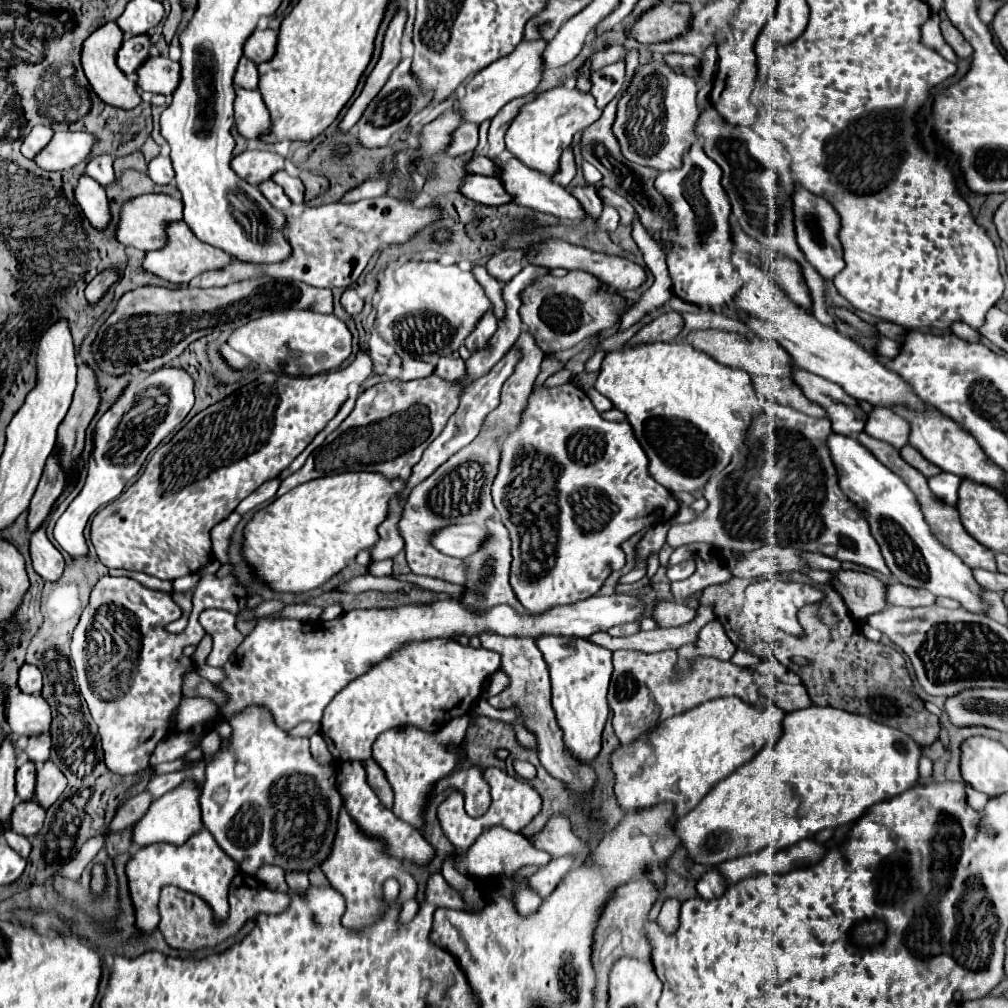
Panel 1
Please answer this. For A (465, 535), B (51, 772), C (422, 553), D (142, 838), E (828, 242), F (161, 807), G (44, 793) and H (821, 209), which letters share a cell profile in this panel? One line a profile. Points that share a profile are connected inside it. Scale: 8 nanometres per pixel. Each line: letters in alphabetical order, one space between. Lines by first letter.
A
B G
C
D F
E H

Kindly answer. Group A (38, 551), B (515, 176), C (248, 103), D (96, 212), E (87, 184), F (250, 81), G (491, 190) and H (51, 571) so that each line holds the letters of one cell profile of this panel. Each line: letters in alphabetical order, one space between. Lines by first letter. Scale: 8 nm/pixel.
A H
B
C
D E
F
G

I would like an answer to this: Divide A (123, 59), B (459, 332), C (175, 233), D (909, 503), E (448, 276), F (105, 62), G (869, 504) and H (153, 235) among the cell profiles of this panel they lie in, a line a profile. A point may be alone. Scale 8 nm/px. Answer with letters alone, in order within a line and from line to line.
A
B E
C
D G
F
H

